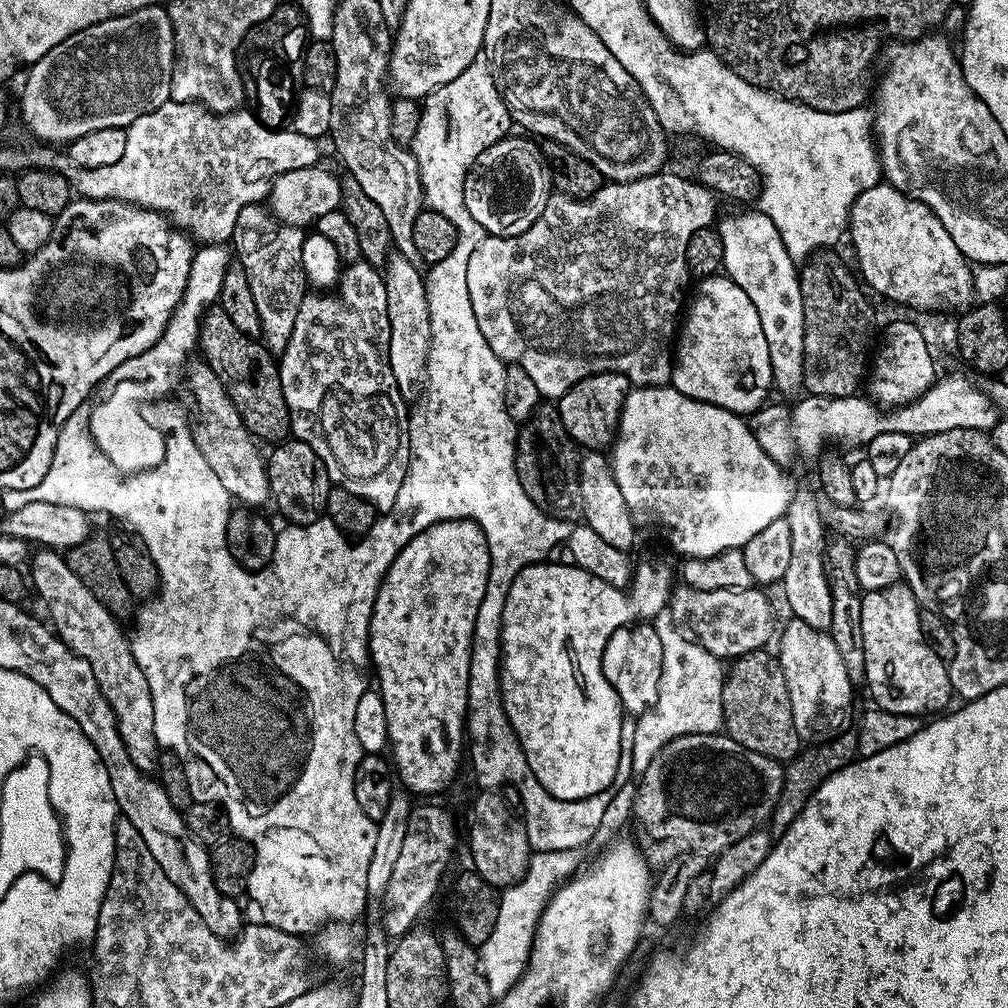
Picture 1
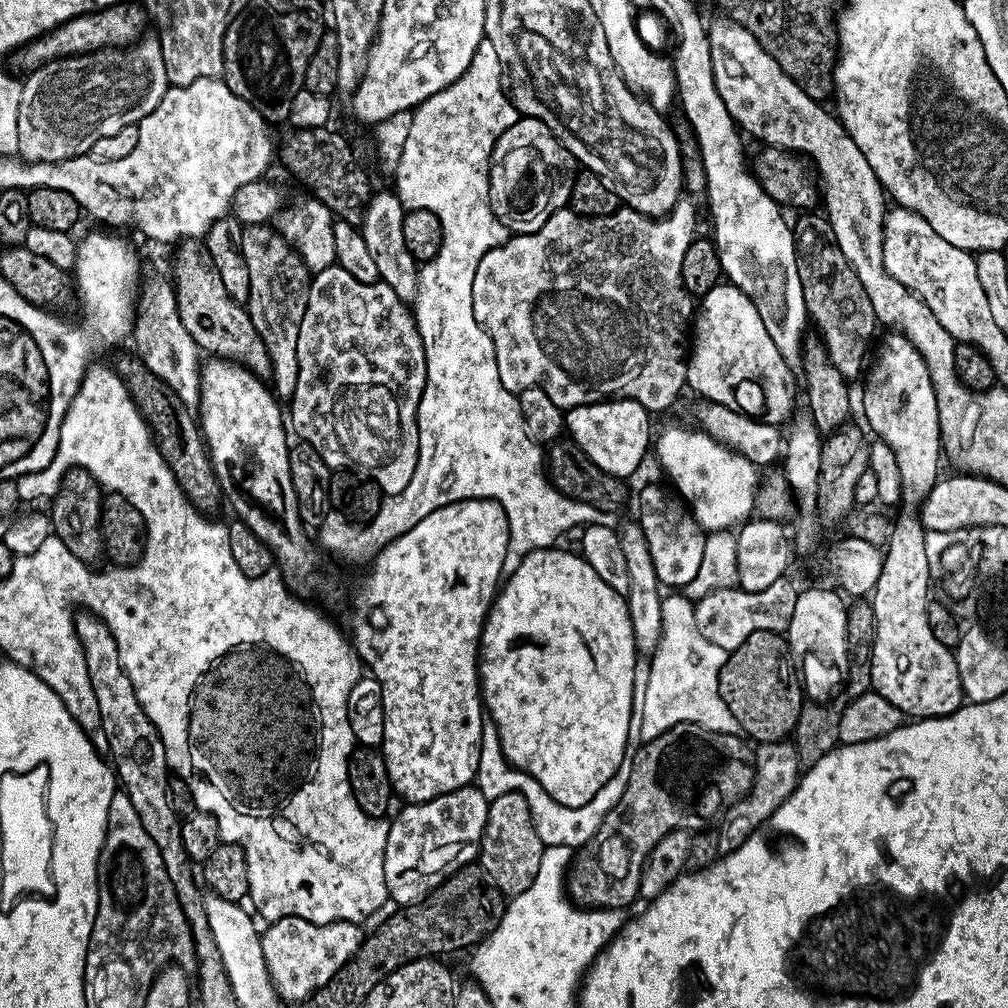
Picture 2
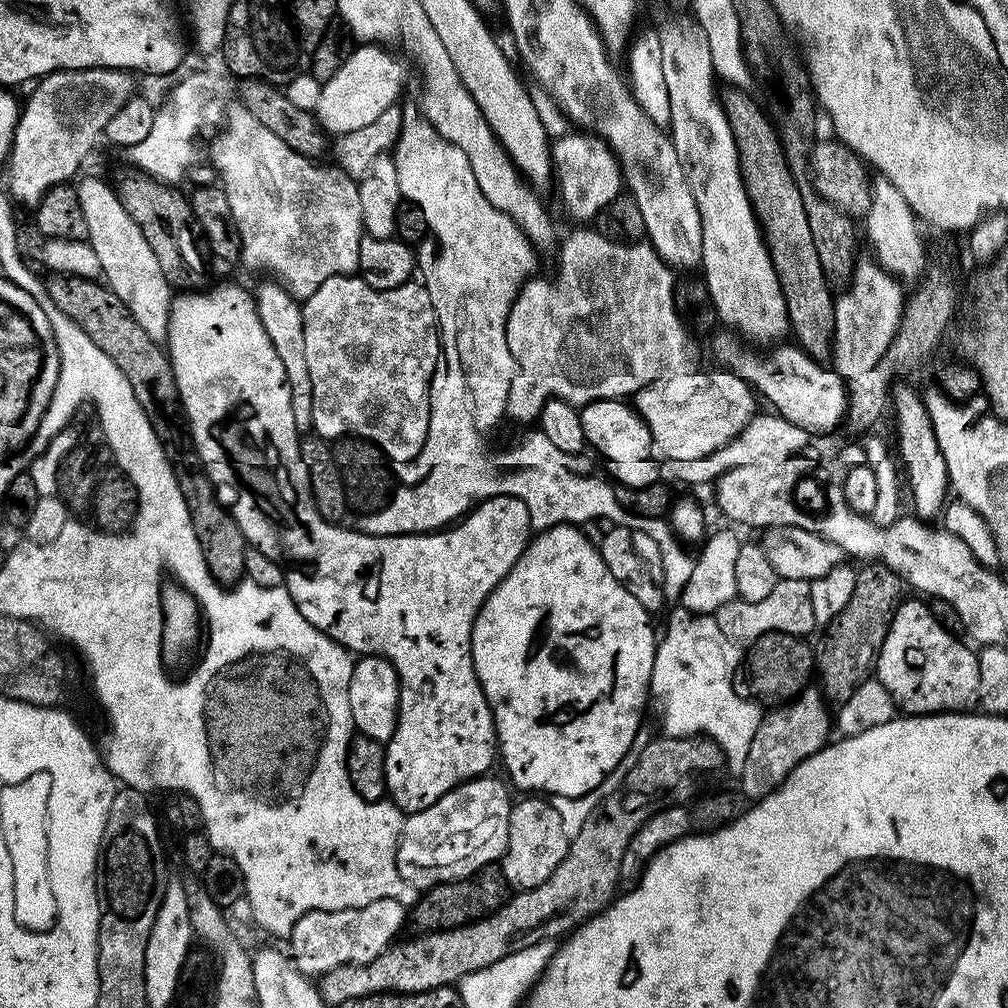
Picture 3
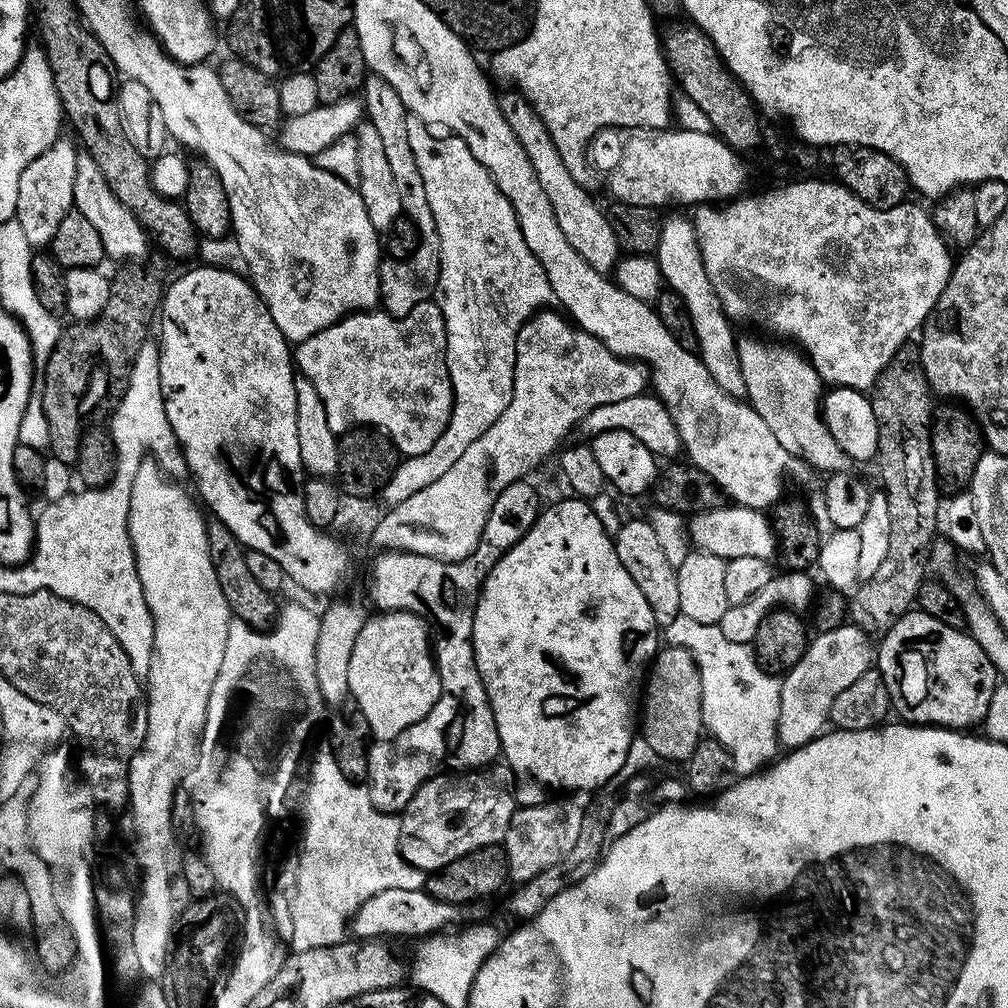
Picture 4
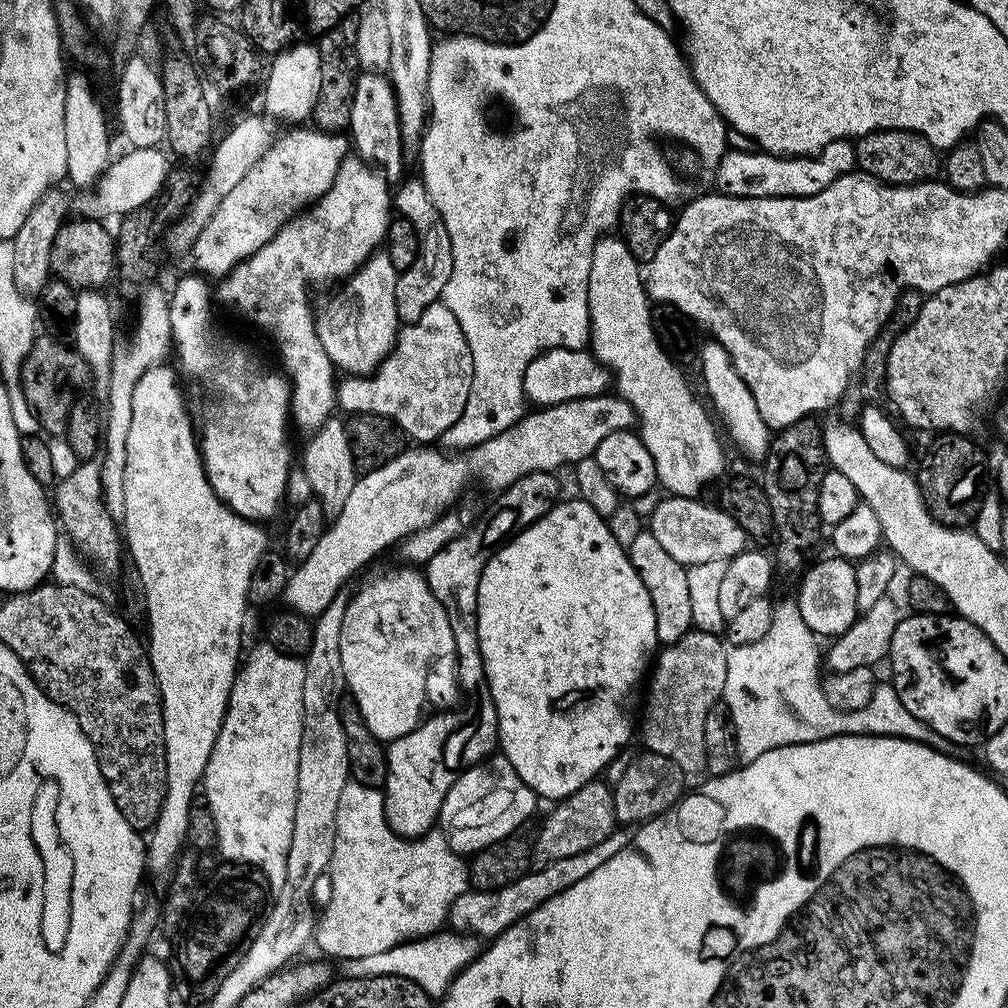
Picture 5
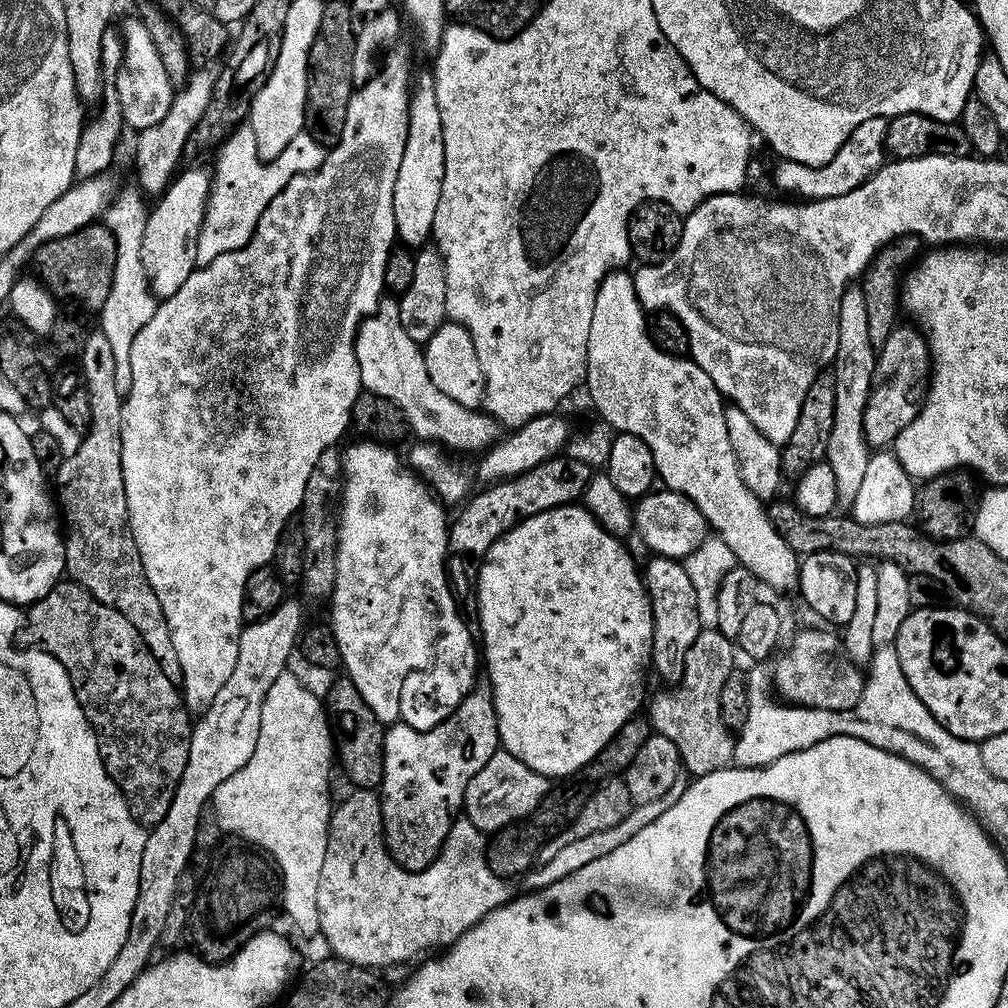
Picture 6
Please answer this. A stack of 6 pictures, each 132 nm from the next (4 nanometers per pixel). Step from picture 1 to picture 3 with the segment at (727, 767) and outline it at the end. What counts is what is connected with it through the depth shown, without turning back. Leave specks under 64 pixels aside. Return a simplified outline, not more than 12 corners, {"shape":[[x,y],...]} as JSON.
{"shape":[[649,739],[558,870],[496,912],[318,980],[325,1005],[459,985],[604,911],[626,846],[724,753]]}

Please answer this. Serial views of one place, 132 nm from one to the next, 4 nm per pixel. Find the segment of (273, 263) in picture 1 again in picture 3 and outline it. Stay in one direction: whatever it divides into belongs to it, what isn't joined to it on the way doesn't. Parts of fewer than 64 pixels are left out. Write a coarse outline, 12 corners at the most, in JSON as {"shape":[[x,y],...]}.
{"shape":[[279,282],[255,289],[256,313],[286,369],[294,422],[312,432],[314,390],[301,305]]}

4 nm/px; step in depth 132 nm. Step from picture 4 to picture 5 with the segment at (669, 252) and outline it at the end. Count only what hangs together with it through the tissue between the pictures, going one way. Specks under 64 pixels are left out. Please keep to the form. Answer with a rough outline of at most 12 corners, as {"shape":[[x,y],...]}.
{"shape":[[698,348],[703,395],[723,431],[763,461],[773,433],[730,354]]}

